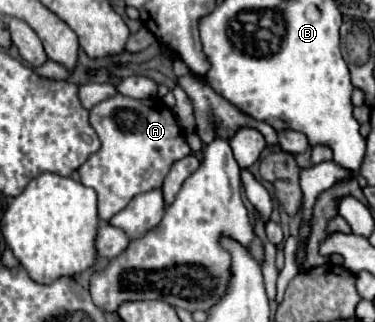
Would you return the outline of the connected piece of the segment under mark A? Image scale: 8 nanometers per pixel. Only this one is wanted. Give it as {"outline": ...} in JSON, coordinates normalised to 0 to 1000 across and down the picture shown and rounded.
{"outline":[[[323,289],[269,314],[237,345],[248,401],[269,432],[269,463],[216,512],[216,568],[253,587],[264,612],[264,674],[280,686],[339,643],[371,606],[435,575],[461,506],[509,481],[509,457],[461,345],[429,307],[349,307]]]}

